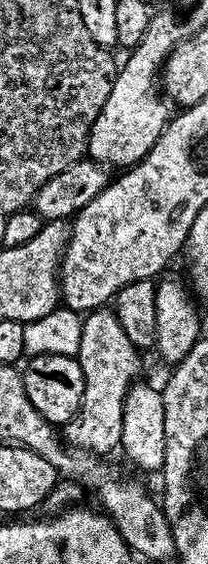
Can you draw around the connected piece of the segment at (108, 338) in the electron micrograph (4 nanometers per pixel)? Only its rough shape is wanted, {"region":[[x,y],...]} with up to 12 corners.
{"region":[[110,307],[83,316],[77,357],[85,390],[61,436],[107,454],[140,349]]}

